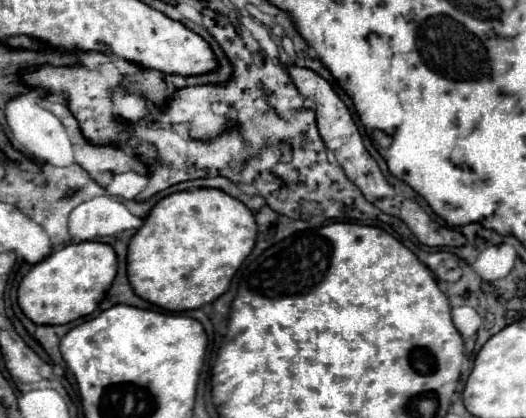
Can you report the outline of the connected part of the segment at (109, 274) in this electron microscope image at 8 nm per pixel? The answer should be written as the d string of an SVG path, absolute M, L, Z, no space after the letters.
M70 243L36 263L18 287L18 305L38 325L64 325L90 315L116 277L116 253L108 243Z

